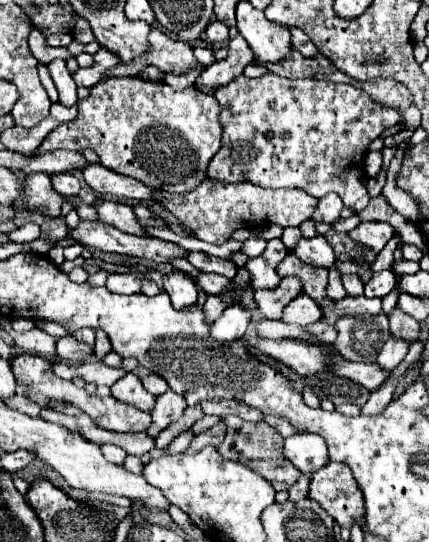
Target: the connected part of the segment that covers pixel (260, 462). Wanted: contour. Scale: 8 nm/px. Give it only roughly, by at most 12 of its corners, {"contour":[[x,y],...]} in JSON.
{"contour":[[226,416],[222,458],[288,490],[300,472],[266,422]]}

